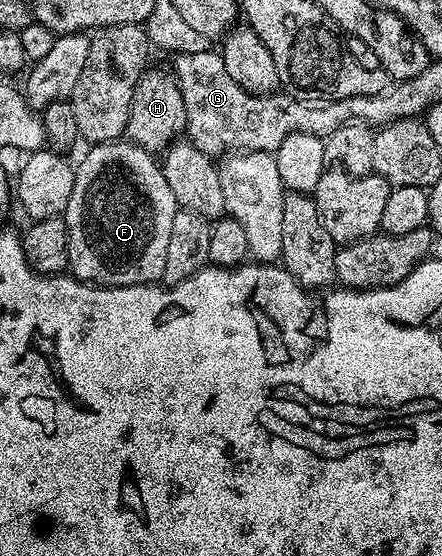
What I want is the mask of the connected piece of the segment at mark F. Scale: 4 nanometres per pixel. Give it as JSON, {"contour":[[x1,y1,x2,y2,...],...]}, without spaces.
{"contour":[[105,141,87,149,89,151,85,153,84,160,76,167,74,193,70,193,70,201,62,216,68,230,68,265,71,274,82,283,94,283,98,287,152,285,163,280,170,229,174,225,174,213,178,210,163,166,153,152,131,141]]}

